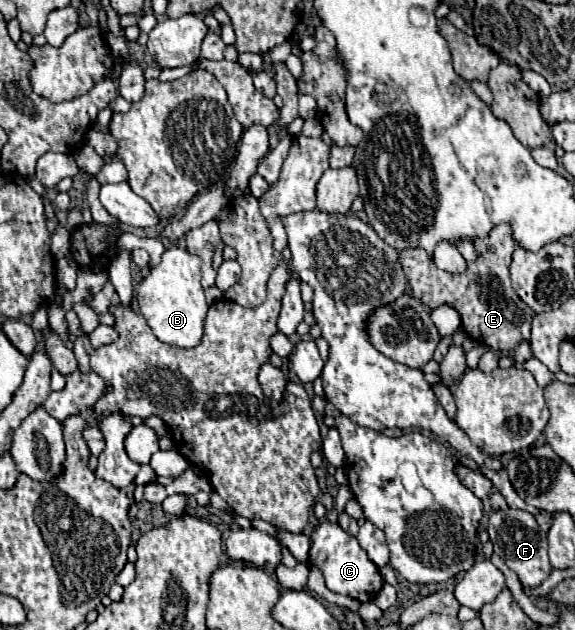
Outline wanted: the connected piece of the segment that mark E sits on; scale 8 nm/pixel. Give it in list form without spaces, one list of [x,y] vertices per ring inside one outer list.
[[[495,226],[495,230],[491,230],[487,238],[479,238],[479,242],[475,242],[475,248],[481,254],[479,260],[469,264],[467,272],[459,276],[439,270],[427,258],[427,252],[419,248],[403,250],[399,254],[399,262],[411,286],[413,298],[421,300],[431,310],[441,304],[455,308],[461,316],[461,328],[471,340],[477,340],[497,352],[511,352],[523,340],[529,340],[529,330],[533,320],[531,308],[525,302],[521,302],[521,298],[511,288],[509,280],[509,264],[511,264],[511,254],[515,250],[511,228]]]

